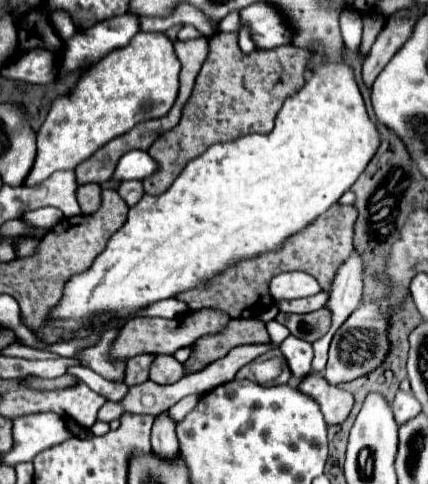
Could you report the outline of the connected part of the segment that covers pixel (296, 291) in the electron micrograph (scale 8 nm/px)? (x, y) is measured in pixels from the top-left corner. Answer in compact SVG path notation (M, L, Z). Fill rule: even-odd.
M287 272L279 274L271 280L269 292L275 302L279 300L293 300L293 298L303 298L303 296L313 296L322 289L318 282L315 282L309 274L305 272Z

